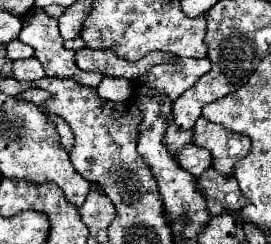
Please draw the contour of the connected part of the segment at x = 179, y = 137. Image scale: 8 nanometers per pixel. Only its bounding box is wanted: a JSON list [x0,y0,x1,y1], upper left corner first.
[165,121,193,155]

